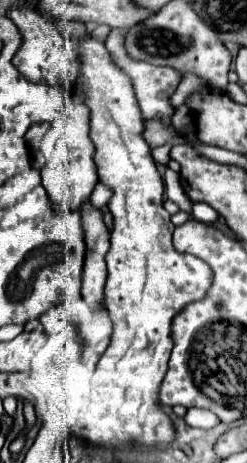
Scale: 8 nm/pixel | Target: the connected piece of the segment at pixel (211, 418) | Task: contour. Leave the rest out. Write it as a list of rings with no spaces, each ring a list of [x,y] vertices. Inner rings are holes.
[[[189,408],[185,414],[185,422],[195,428],[213,428],[219,424],[219,418],[211,410],[203,408]]]

